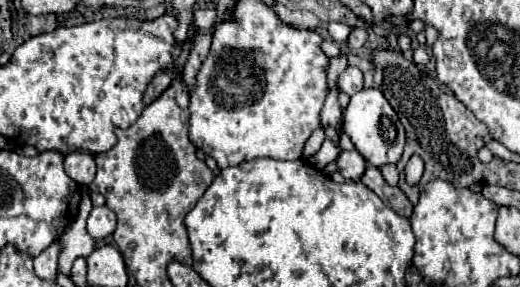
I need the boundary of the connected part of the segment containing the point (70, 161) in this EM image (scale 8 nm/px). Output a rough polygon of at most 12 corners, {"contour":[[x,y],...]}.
{"contour":[[85,152],[65,156],[65,172],[89,186],[95,178],[95,160]]}

